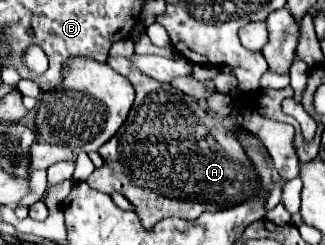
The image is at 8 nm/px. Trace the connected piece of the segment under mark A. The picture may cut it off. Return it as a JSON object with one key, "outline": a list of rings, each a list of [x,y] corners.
{"outline":[[[112,57],[108,65],[124,75],[136,89],[136,101],[130,109],[126,123],[116,131],[116,135],[106,143],[106,147],[114,147],[116,151],[116,169],[104,165],[96,169],[86,183],[98,191],[114,193],[120,191],[134,207],[140,217],[144,229],[152,229],[158,221],[166,217],[180,217],[180,219],[196,219],[204,211],[220,211],[230,205],[238,205],[246,199],[258,195],[260,179],[256,175],[254,165],[246,157],[242,145],[236,137],[216,119],[212,119],[192,97],[172,89],[168,83],[160,83],[152,77],[144,77],[138,69],[132,69],[130,59],[126,57]]]}

